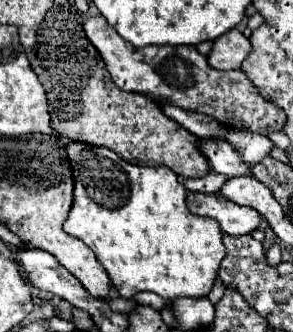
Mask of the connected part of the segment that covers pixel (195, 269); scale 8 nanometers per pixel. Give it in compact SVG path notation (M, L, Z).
M68 141L66 153L74 175L74 201L64 221L64 229L66 233L80 237L94 251L112 285L124 299L130 299L138 291L152 291L164 299L204 297L210 293L218 275L218 265L226 255L222 229L214 219L188 211L186 189L172 169L166 165L132 165L108 147L96 147L82 141Z

